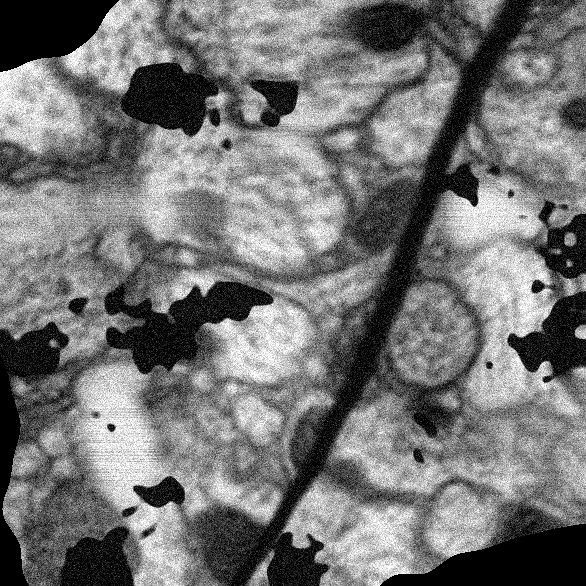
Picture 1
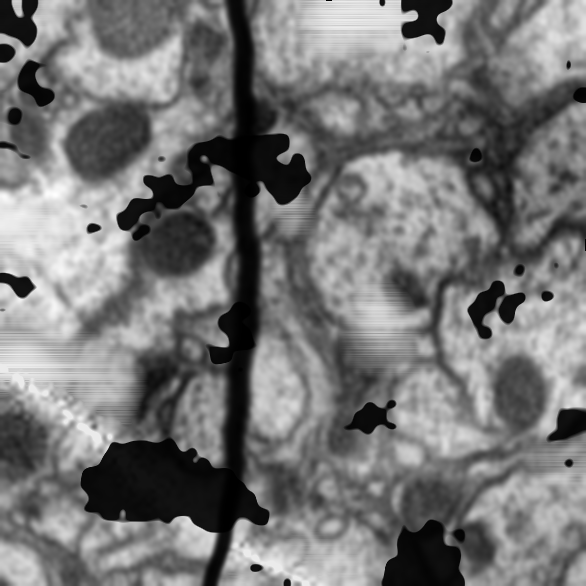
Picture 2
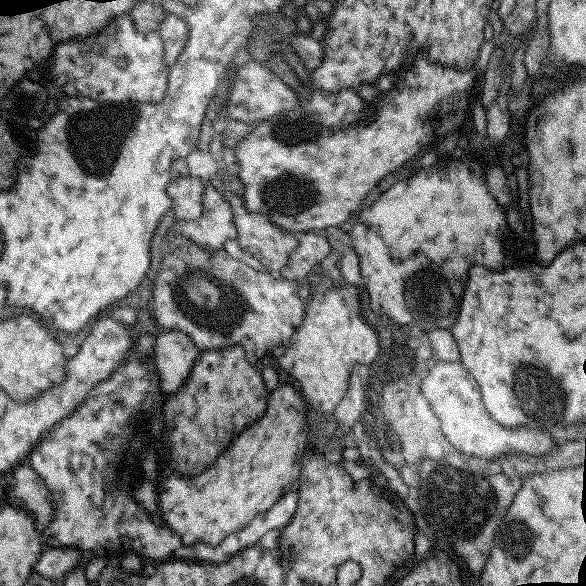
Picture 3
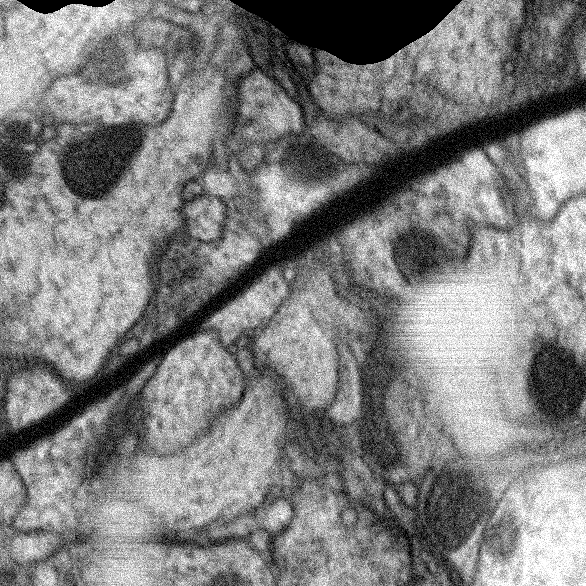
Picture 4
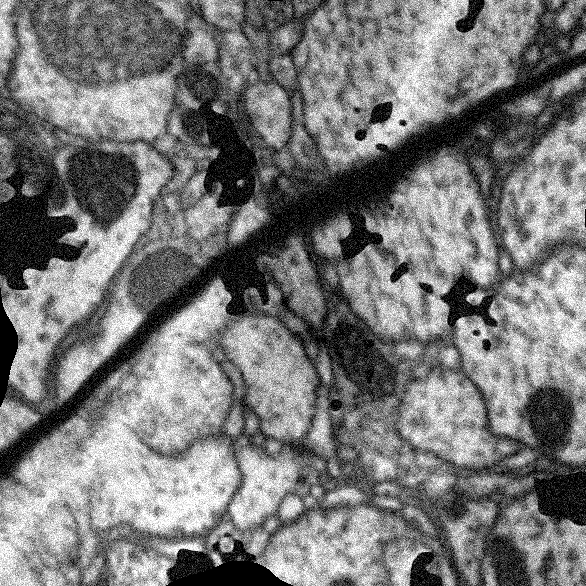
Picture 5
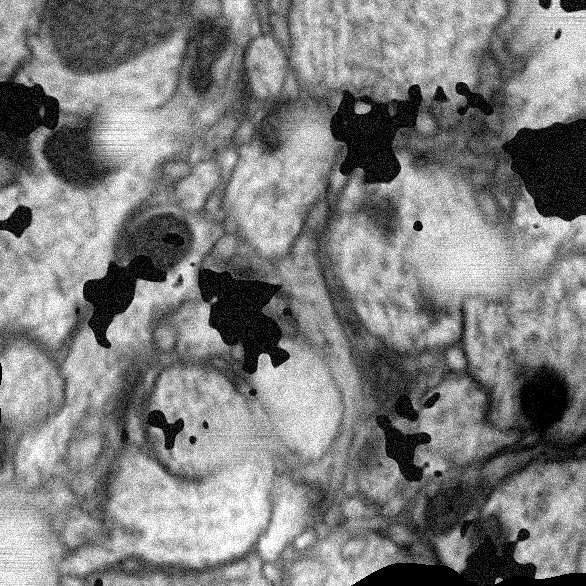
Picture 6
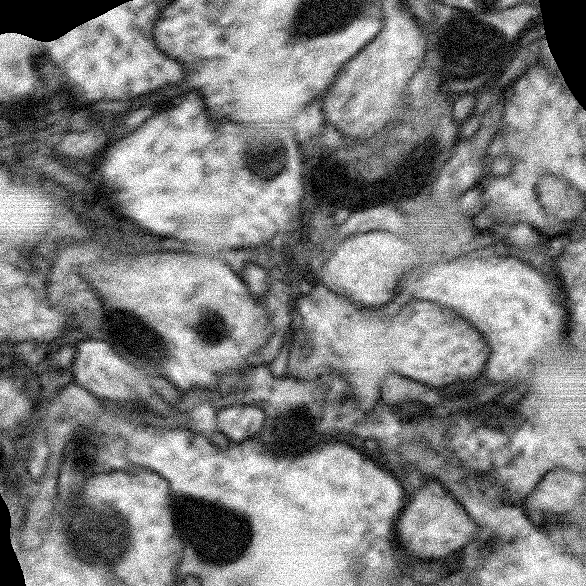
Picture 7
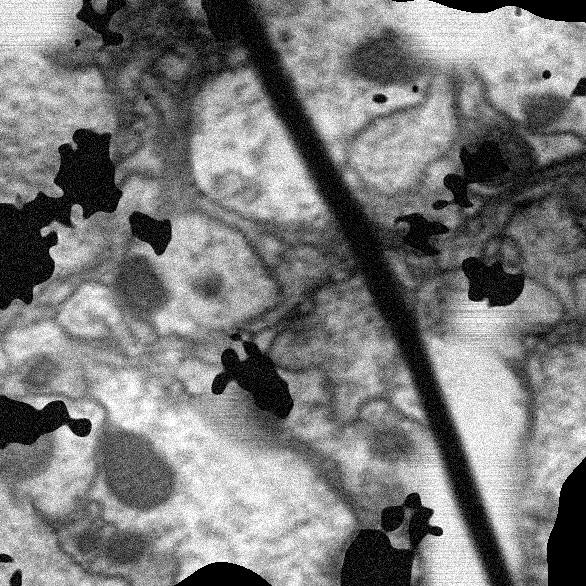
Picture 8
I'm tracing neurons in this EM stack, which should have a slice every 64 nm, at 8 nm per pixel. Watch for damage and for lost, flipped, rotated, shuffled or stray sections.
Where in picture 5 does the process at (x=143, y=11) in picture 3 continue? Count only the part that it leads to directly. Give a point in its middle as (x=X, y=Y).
(x=202, y=48)

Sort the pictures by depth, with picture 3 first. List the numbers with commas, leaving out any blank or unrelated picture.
3, 4, 7, 8, 2, 6, 1, 5

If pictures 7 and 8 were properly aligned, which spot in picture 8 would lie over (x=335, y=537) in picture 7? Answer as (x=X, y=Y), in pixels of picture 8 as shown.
(x=257, y=540)

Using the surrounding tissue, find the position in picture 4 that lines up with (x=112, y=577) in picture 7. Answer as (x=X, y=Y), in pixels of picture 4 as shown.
(x=64, y=72)

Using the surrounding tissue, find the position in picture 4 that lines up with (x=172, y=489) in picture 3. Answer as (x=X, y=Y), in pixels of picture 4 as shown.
(x=151, y=469)

